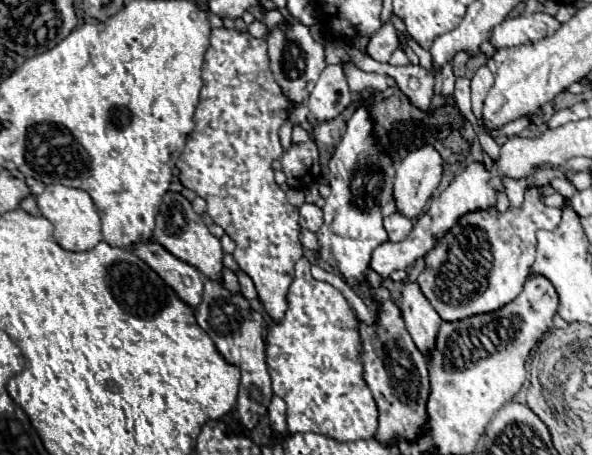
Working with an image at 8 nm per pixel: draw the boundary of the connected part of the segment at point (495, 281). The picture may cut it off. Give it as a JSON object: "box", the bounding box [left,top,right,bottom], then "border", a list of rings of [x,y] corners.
{"box":[417,187,561,321],"border":[[[529,187],[525,193],[525,203],[521,209],[509,209],[507,213],[499,213],[497,209],[487,211],[475,211],[463,215],[457,225],[439,239],[437,247],[433,247],[425,257],[425,269],[417,277],[419,287],[423,289],[423,295],[433,305],[433,309],[439,313],[443,321],[461,321],[463,317],[473,317],[479,313],[491,313],[495,309],[501,309],[503,305],[511,303],[523,289],[523,283],[527,281],[527,275],[531,273],[531,265],[535,261],[535,233],[539,229],[555,229],[561,221],[561,209],[547,207],[541,203],[539,195],[551,195],[551,187]]]}

